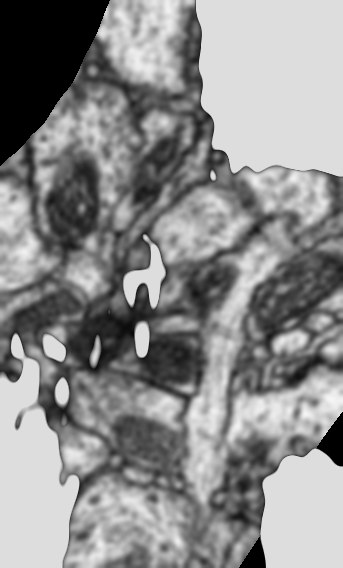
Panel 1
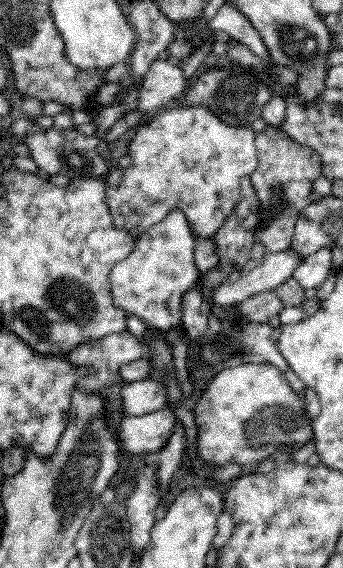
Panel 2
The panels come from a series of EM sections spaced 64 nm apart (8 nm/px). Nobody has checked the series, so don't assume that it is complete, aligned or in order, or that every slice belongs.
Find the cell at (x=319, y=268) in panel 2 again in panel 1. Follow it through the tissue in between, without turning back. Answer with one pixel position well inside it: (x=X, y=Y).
(x=287, y=343)

